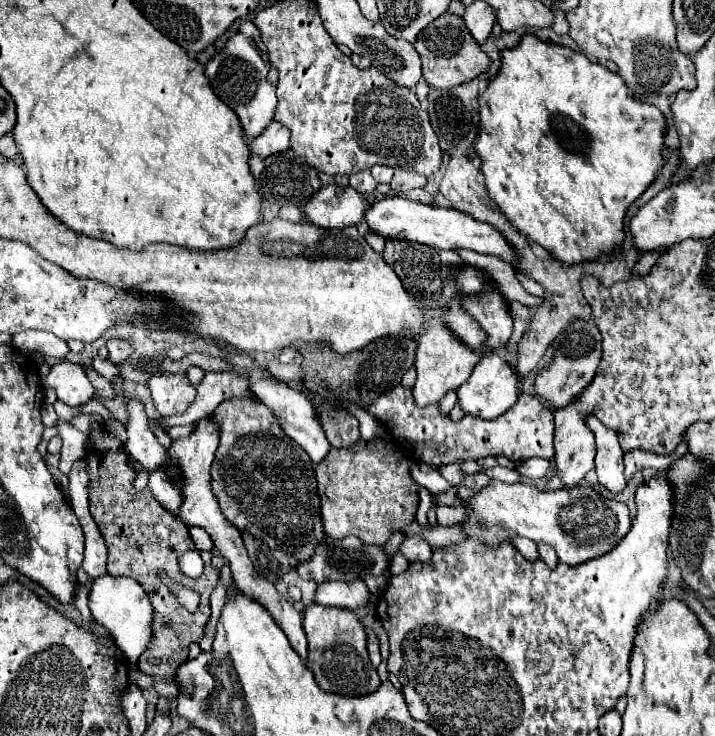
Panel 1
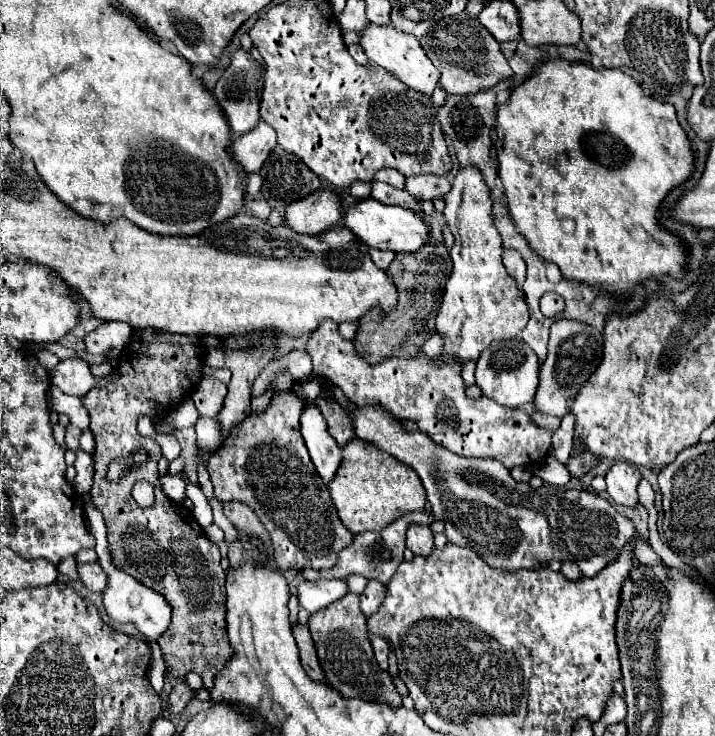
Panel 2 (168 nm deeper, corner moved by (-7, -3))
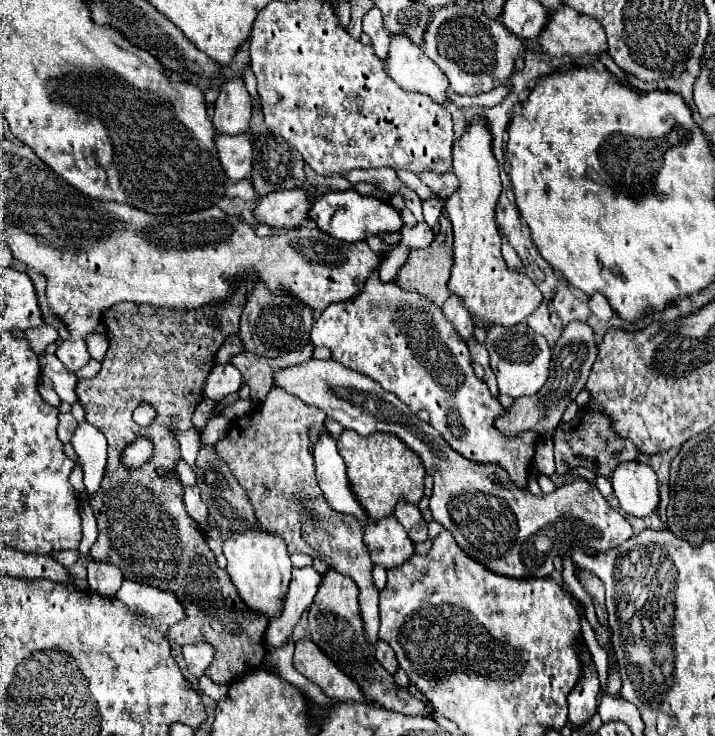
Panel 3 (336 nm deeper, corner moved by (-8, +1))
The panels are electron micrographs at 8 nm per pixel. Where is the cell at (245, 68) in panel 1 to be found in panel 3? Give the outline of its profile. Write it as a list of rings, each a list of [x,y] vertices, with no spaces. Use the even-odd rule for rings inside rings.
[[[234,78],[222,84],[216,110],[214,110],[214,128],[218,134],[240,134],[248,130],[250,122],[250,94],[242,78]]]

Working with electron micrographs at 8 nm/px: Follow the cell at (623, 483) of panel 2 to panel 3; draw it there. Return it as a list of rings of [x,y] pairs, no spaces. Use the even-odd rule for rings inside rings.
[[[624,462],[612,474],[614,494],[620,500],[620,508],[632,516],[650,516],[658,502],[656,472],[642,462]]]

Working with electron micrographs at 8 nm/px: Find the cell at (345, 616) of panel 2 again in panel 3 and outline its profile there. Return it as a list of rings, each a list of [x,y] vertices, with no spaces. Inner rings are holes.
[[[330,570],[324,576],[324,582],[320,584],[320,590],[308,610],[308,624],[310,624],[310,634],[314,644],[352,680],[356,680],[356,684],[360,686],[362,694],[380,704],[386,706],[388,710],[394,712],[402,712],[402,714],[420,714],[420,716],[428,716],[430,714],[430,706],[428,702],[420,702],[414,696],[410,696],[410,692],[406,688],[396,686],[392,674],[388,670],[384,670],[380,666],[380,662],[374,658],[372,650],[374,646],[368,644],[366,636],[364,636],[364,622],[360,616],[360,606],[358,606],[358,590],[356,584],[352,582],[352,578],[344,578],[342,574],[336,574],[334,570]]]

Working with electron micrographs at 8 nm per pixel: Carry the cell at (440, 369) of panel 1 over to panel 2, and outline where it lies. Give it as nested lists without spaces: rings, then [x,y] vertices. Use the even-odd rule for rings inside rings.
[[[463,166],[455,180],[451,192],[445,196],[445,220],[455,236],[455,244],[451,248],[451,260],[453,260],[453,274],[447,282],[443,302],[437,310],[437,330],[443,332],[445,336],[445,346],[443,346],[443,358],[457,356],[461,362],[467,362],[469,358],[477,360],[481,350],[485,350],[493,340],[507,340],[507,338],[517,338],[521,330],[525,328],[529,320],[529,306],[525,302],[523,290],[517,286],[517,282],[507,274],[501,254],[501,236],[497,228],[493,226],[493,216],[491,216],[491,190],[485,184],[485,178],[477,166]]]

